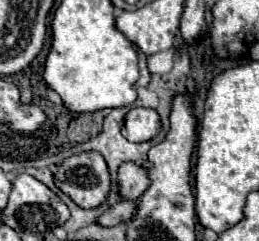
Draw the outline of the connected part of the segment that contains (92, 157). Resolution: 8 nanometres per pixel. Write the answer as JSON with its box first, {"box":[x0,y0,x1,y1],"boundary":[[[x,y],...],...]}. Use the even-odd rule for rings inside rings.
{"box":[54,151,110,209],"boundary":[[[86,151],[62,161],[54,173],[54,183],[78,207],[92,209],[106,201],[110,173],[98,151]]]}

